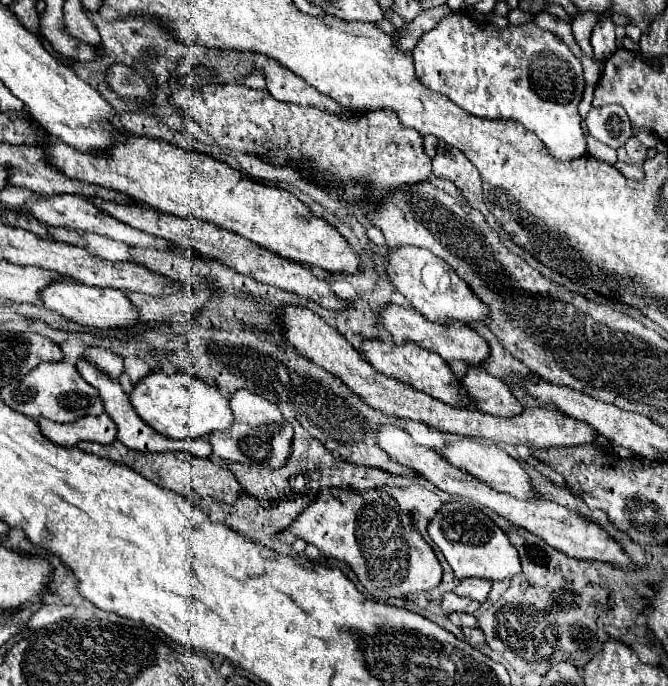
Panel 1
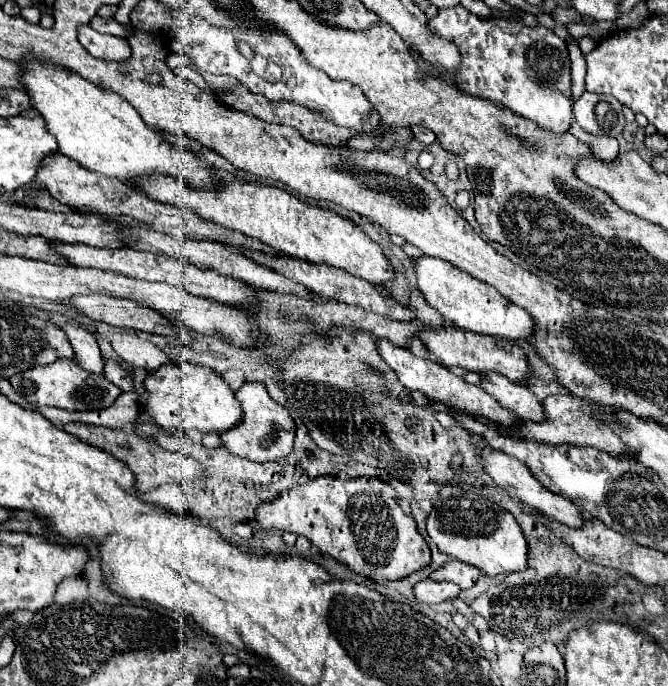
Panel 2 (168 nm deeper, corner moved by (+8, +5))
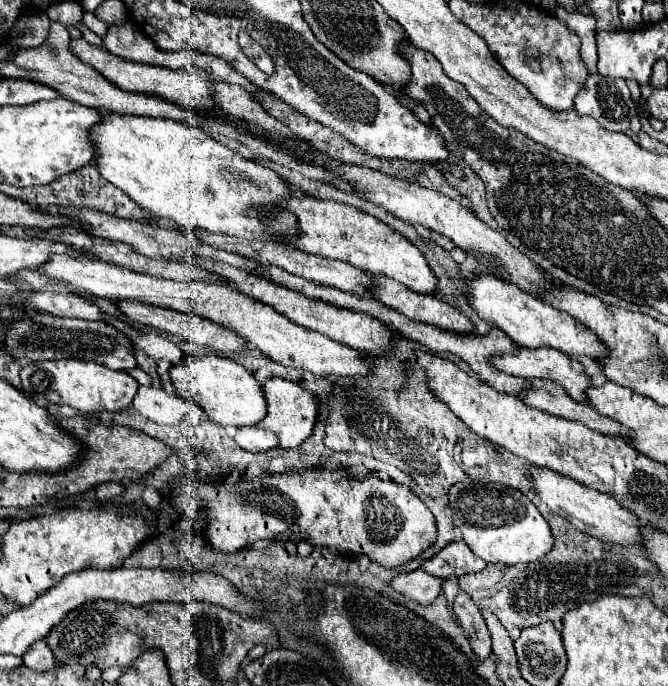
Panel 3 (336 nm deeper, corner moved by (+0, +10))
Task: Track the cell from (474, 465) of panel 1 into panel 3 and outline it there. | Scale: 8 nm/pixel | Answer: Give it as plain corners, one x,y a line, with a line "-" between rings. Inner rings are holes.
530,468
532,474
532,482
534,488
538,492
538,496
546,502
546,506
554,512
564,516
568,522
572,522
580,532
596,536
604,542
612,542
612,544
620,544
620,546
640,546
642,544
642,532
640,528
646,526
636,514
632,514
628,508
618,506
618,502
608,496
608,494
600,494
594,488
588,488
572,478
560,476
552,470
546,468

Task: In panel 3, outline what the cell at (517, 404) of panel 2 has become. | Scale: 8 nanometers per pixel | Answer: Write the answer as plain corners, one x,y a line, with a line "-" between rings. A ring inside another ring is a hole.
530,380
530,382
532,382
532,388
520,394
520,398
526,404
530,404
530,408
538,408
566,420
578,420
586,424
588,428
602,434
622,436
622,438
628,436
628,432
624,432
620,424
616,424
614,420
608,420
606,416
600,416
592,406
584,406
572,400
558,384
552,384
548,380

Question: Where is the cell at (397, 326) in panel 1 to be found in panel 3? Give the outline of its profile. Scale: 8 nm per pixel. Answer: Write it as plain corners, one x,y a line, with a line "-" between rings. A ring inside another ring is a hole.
520,348
516,354
504,354
504,356
494,356
490,360
498,370
508,372
512,376
520,376
520,378
540,378
540,380
552,380
556,384
560,384
576,402
580,404
588,404
588,398
584,396
584,388
590,388
590,378
584,372
582,364
576,362
574,358
570,358
568,354
556,350
556,348

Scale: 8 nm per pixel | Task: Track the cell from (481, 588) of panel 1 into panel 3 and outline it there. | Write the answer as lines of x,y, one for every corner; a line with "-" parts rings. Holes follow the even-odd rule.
454,540
446,548
442,548
438,554
422,562
422,568
436,578
452,578
462,576
470,572
480,572
486,568
486,562
472,554
468,546
464,546
464,540

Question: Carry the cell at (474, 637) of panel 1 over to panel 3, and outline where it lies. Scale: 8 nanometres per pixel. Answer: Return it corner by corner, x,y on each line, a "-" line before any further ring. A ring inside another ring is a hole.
460,592
454,600
454,618
462,626
476,658
486,660
492,652
492,648
490,648
490,630
484,622
484,616
482,616
480,608
472,602
472,598
466,592

